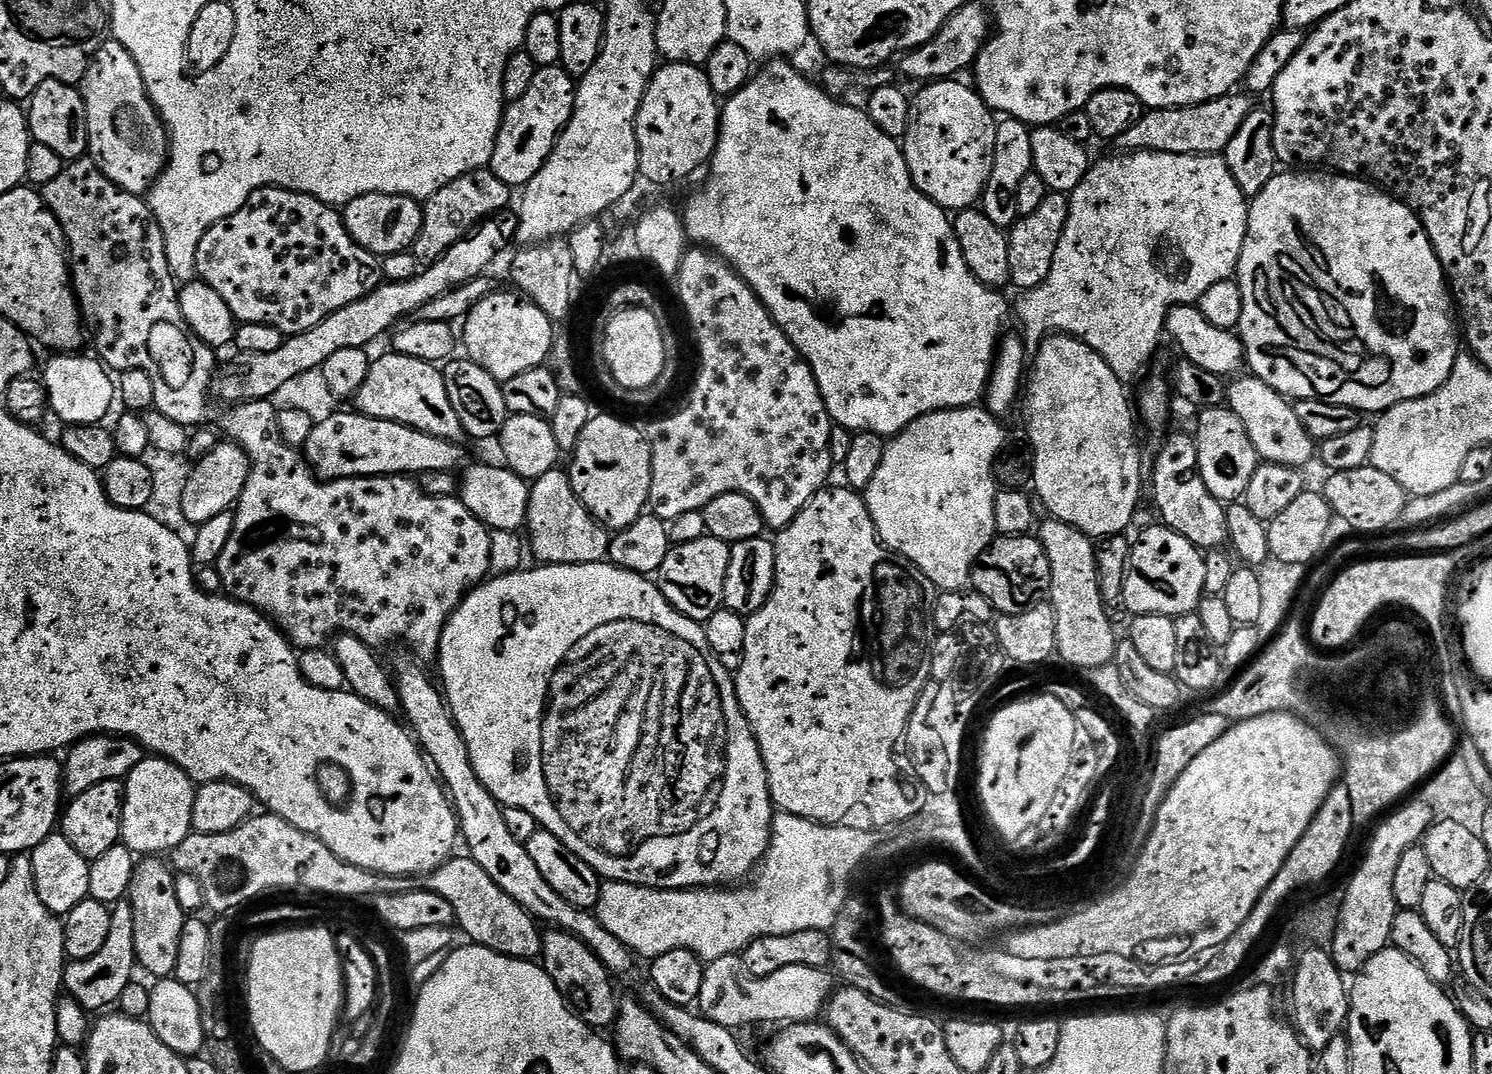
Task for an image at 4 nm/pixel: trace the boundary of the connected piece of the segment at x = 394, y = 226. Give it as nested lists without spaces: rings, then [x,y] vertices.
[[[381,192],[362,194],[362,198],[354,198],[354,202],[343,205],[342,215],[350,238],[354,238],[358,246],[372,252],[377,258],[383,258],[411,249],[418,238],[418,230],[422,230],[424,205],[413,196],[382,194]]]

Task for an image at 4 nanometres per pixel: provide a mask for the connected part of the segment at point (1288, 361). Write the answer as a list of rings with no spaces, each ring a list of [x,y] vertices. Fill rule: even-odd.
[[[1320,170],[1277,171],[1276,175],[1270,178],[1270,182],[1262,186],[1259,194],[1251,197],[1246,242],[1242,242],[1240,265],[1236,267],[1235,279],[1242,290],[1242,318],[1238,335],[1244,343],[1247,367],[1251,375],[1266,382],[1266,386],[1270,386],[1289,401],[1321,400],[1334,406],[1352,408],[1361,414],[1382,414],[1396,404],[1430,395],[1443,386],[1446,378],[1450,378],[1450,370],[1454,370],[1458,355],[1458,324],[1454,319],[1454,301],[1450,295],[1450,285],[1438,254],[1419,218],[1402,201],[1378,190],[1376,185],[1366,180],[1355,176],[1325,174]]]

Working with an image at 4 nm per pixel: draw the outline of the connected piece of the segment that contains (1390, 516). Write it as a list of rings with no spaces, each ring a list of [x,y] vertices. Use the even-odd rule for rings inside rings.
[[[1365,466],[1358,470],[1342,470],[1331,473],[1329,480],[1322,487],[1325,502],[1332,508],[1333,517],[1350,522],[1353,533],[1380,532],[1383,528],[1395,525],[1399,521],[1402,510],[1410,499],[1407,492],[1390,474],[1382,474],[1382,470]]]

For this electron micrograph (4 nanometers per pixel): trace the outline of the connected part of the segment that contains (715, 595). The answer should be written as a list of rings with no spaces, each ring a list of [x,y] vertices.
[[[706,534],[698,538],[698,542],[673,546],[666,554],[666,562],[662,562],[660,571],[655,573],[654,580],[660,593],[683,616],[689,616],[697,622],[706,622],[723,605],[731,557],[732,545]]]

